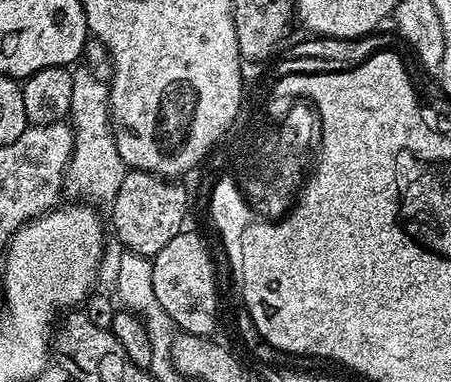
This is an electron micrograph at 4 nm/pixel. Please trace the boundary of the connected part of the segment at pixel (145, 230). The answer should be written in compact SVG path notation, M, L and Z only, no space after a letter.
M133 169L127 171L124 175L124 182L121 183L121 187L117 190L115 198L109 202L109 208L111 208L111 221L109 217L109 225L115 228L117 241L126 252L136 253L137 255L145 256L147 258L153 258L157 255L157 251L161 251L161 247L165 247L165 243L169 243L169 239L173 239L173 235L184 232L185 226L183 225L187 221L187 193L179 186L180 182L175 179L168 179L166 177L158 177L156 173L146 173L143 169Z

